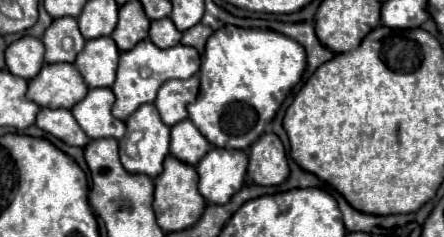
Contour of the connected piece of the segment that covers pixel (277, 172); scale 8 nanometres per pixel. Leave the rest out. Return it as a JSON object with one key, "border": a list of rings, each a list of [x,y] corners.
{"border":[[[263,133],[263,137],[251,145],[247,175],[257,185],[279,185],[289,177],[285,147],[275,133]]]}

